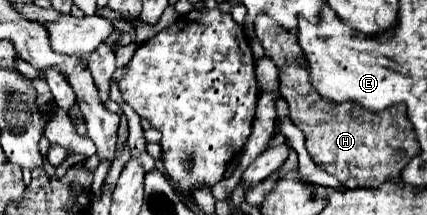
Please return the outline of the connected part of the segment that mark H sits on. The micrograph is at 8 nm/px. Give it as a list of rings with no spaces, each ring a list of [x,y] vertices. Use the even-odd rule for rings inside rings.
[[[260,16],[260,18],[262,18],[262,20],[258,20],[256,26],[262,26],[262,28],[256,28],[256,38],[260,40],[260,44],[262,44],[262,48],[264,48],[264,56],[268,56],[270,60],[274,60],[274,64],[280,68],[280,92],[282,92],[284,100],[286,100],[288,106],[290,106],[290,120],[292,120],[292,122],[294,122],[294,124],[304,132],[304,136],[306,136],[306,148],[308,148],[312,160],[316,162],[316,166],[322,168],[324,172],[336,176],[344,186],[350,186],[350,188],[354,188],[354,186],[370,186],[370,188],[374,188],[374,186],[382,184],[384,178],[388,178],[388,180],[398,180],[398,178],[400,178],[400,170],[408,164],[408,134],[406,134],[406,132],[408,132],[408,118],[406,118],[406,110],[404,110],[404,106],[402,106],[402,104],[392,106],[392,108],[388,108],[386,112],[382,112],[382,114],[386,114],[386,116],[390,116],[390,118],[380,118],[378,114],[374,114],[374,112],[370,112],[370,110],[364,110],[364,108],[358,108],[356,104],[350,104],[350,102],[330,104],[326,98],[318,96],[318,92],[316,92],[316,90],[312,88],[312,84],[310,84],[310,78],[308,78],[308,66],[304,64],[306,58],[304,58],[302,50],[300,50],[298,44],[296,44],[296,34],[292,34],[292,32],[286,30],[286,28],[280,28],[280,26],[274,24],[274,20],[270,20],[268,16]]]

